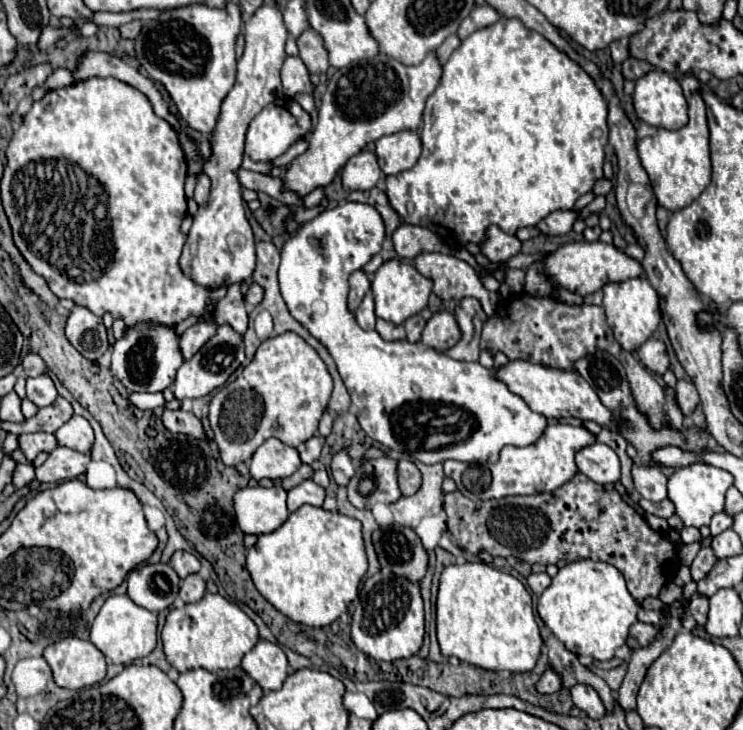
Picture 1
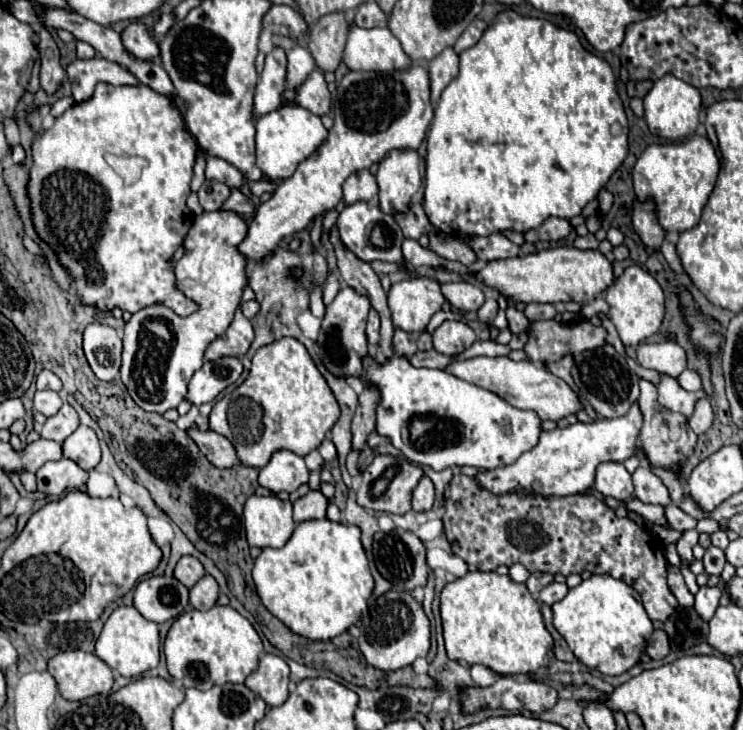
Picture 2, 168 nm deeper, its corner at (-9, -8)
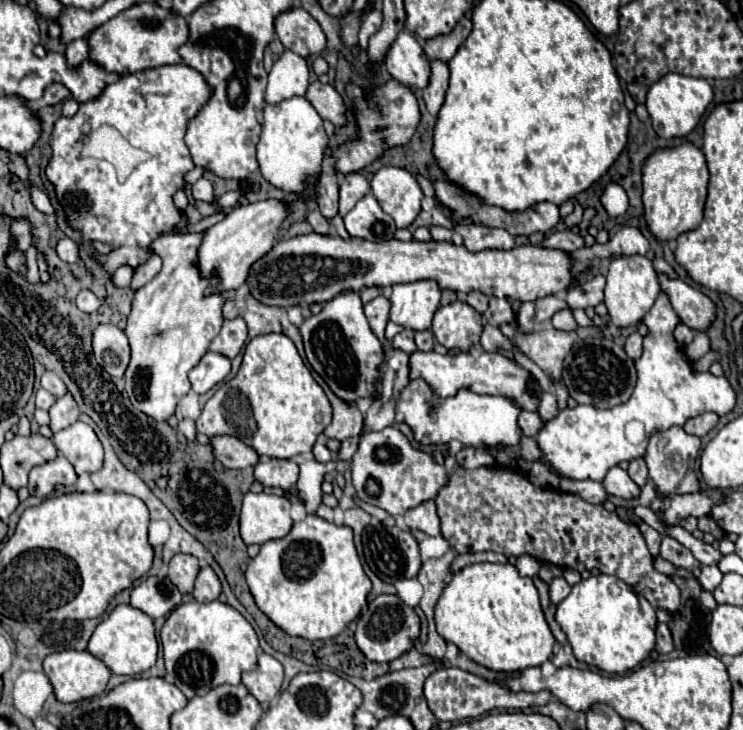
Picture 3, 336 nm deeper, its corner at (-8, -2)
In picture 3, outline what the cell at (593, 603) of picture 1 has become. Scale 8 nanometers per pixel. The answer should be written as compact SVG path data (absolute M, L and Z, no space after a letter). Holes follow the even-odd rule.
M592 575L572 587L572 593L558 605L556 621L566 633L574 657L604 673L624 675L648 659L656 641L656 611L622 579Z

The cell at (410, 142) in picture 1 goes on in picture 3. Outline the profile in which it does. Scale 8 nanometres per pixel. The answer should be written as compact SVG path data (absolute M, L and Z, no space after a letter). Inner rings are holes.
M382 167L372 177L372 195L380 207L392 215L398 229L410 229L420 213L422 189L414 175L398 167Z

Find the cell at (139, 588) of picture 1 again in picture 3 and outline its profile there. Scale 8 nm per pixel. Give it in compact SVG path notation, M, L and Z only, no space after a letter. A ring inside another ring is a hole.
M148 577L132 589L130 605L152 619L168 615L182 603L182 593L164 577Z

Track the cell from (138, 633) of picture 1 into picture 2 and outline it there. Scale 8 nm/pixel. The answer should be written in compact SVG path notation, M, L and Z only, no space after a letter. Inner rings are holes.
M117 607L95 643L95 655L103 659L111 669L119 671L123 677L137 677L147 669L157 667L159 663L159 625L147 621L135 607Z

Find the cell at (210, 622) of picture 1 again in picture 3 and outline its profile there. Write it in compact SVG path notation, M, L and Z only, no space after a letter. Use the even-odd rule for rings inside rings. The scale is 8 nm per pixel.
M188 601L178 605L168 617L160 631L166 681L174 683L188 699L206 695L218 685L238 685L244 671L256 669L258 635L252 625L230 605L212 601L198 603Z

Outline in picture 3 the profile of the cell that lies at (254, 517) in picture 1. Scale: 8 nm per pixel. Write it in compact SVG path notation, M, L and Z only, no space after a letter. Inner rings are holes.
M246 493L240 513L240 535L246 545L280 539L292 529L290 501L266 493Z

